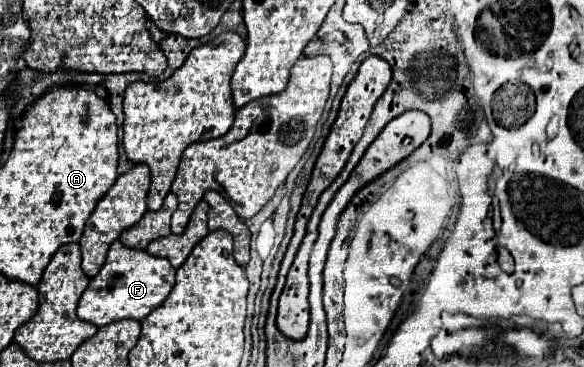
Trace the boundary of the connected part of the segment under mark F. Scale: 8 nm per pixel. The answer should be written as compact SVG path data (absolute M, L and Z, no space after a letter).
M116 241L108 251L102 269L98 271L96 277L90 279L86 291L82 293L76 313L82 321L88 321L96 327L120 319L142 321L156 307L160 307L162 301L170 295L174 287L174 273L176 269L170 265L168 259L154 257L146 251L124 247L120 241Z

